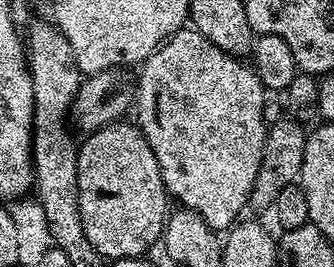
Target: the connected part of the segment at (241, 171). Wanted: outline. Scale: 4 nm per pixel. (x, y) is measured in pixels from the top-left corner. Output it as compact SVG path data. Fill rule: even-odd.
M181 30L168 37L144 61L139 72L140 84L138 80L134 88L134 113L136 112L134 120L139 127L140 133L146 138L146 142L150 142L150 150L154 150L154 158L158 158L158 166L162 170L162 182L166 186L169 197L177 205L198 213L212 228L217 230L231 229L241 219L240 211L249 207L248 196L252 193L254 178L260 169L262 154L264 153L264 139L267 138L269 130L269 125L264 124L264 96L266 97L266 89L263 82L258 78L255 68L241 57L232 56L228 52L218 50L218 46L214 46L214 42L210 42L200 32Z

